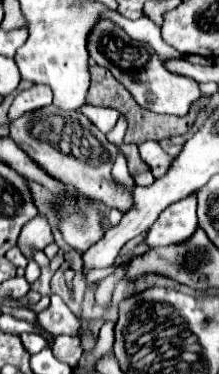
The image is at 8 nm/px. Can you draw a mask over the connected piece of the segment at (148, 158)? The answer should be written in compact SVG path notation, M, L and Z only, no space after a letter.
M142 142L138 144L138 152L140 152L140 158L148 164L154 178L160 178L168 170L168 164L172 162L172 158L160 148L158 142Z

